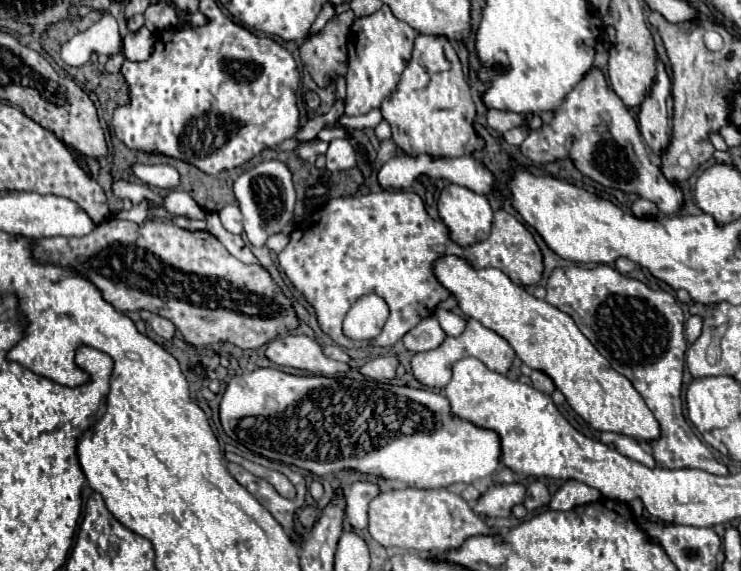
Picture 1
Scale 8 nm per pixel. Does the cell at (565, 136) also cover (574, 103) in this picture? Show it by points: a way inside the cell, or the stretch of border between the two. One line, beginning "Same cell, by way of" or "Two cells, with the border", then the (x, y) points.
Same cell, by way of (563, 116)

